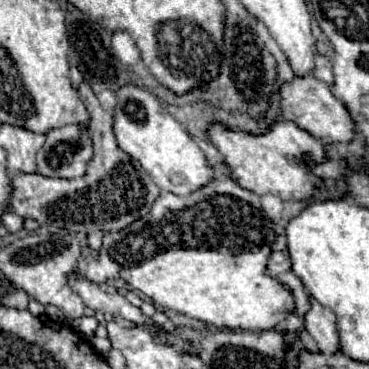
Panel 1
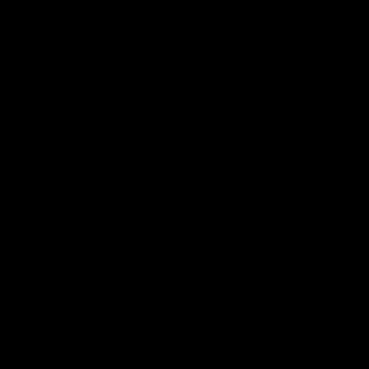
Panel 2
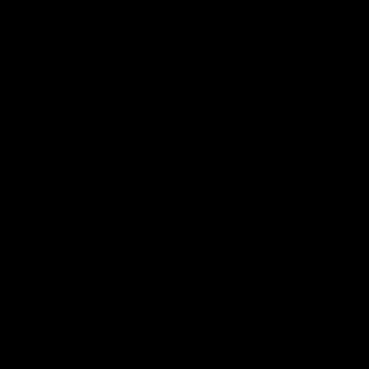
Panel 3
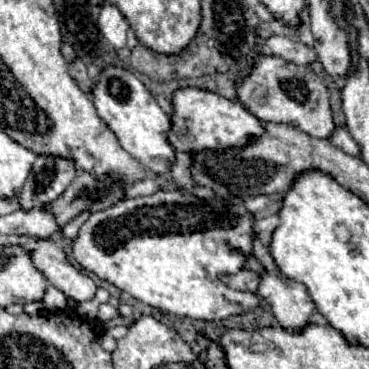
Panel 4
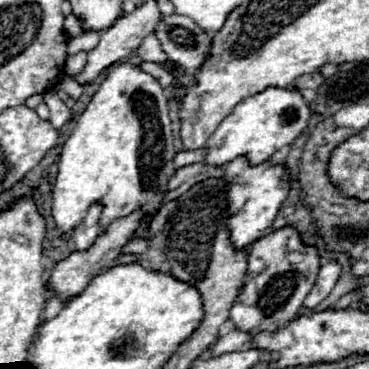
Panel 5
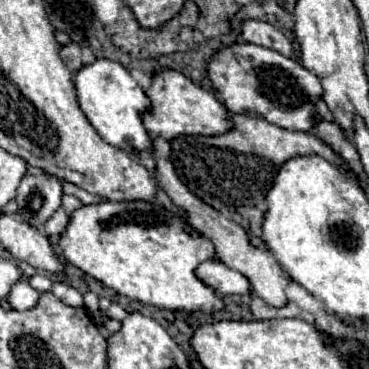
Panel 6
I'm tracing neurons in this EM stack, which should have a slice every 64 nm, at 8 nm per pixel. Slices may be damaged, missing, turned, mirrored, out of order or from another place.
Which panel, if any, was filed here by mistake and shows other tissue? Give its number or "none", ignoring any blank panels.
none

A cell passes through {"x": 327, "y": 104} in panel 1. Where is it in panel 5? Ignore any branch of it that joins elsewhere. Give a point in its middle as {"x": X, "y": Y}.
{"x": 280, "y": 269}

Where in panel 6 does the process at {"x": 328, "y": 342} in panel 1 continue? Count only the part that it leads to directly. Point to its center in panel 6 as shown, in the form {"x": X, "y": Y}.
{"x": 233, "y": 247}

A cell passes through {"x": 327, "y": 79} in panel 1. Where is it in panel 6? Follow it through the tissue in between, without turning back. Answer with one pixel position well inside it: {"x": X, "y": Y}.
{"x": 255, "y": 32}

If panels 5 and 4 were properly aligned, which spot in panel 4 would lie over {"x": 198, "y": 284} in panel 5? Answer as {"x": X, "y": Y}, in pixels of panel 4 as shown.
{"x": 283, "y": 167}

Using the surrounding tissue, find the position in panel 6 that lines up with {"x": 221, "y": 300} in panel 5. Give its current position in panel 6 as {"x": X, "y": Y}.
{"x": 299, "y": 144}

